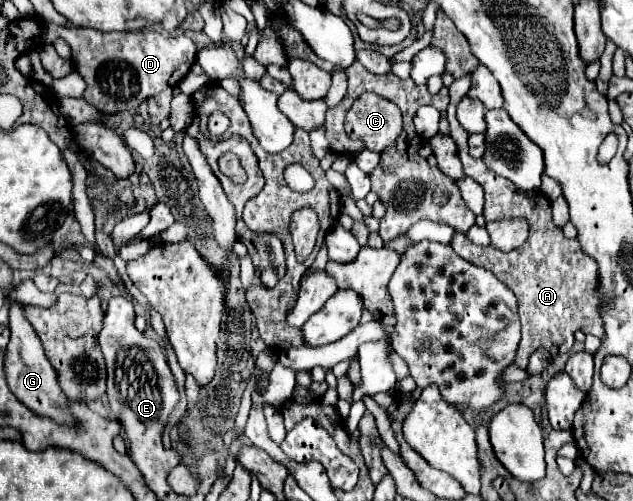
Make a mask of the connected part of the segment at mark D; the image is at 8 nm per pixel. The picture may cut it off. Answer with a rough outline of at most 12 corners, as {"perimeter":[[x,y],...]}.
{"perimeter":[[43,25],[99,111],[137,109],[195,61],[187,35]]}

